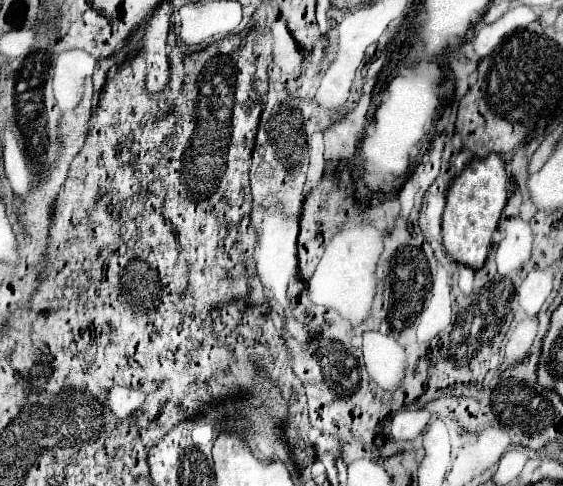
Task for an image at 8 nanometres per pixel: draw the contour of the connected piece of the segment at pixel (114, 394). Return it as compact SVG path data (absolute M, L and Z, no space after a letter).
M113 387L107 397L107 409L117 421L125 421L145 401L145 393L129 387Z

